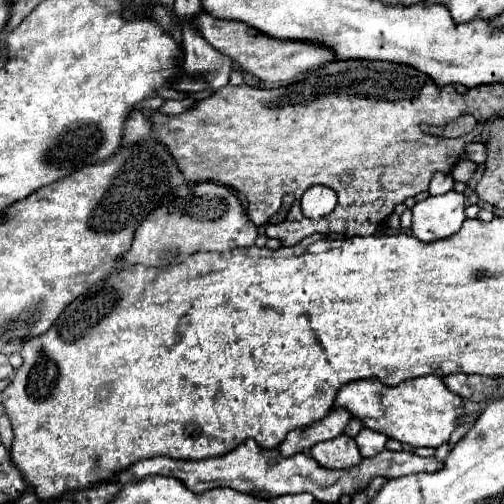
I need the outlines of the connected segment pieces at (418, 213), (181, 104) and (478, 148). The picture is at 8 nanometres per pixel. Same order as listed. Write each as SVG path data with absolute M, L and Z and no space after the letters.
M449 191L439 197L427 197L425 201L417 201L411 209L413 223L411 231L419 241L437 241L447 235L455 235L465 217L465 201L463 193Z
M185 97L185 99L169 99L169 101L165 101L163 105L161 105L161 113L165 113L165 115L179 115L179 113L183 113L183 111L187 111L189 107L193 107L195 105L195 101L193 99L189 99L189 97Z
M467 143L465 153L469 155L469 159L473 163L485 163L487 155L485 155L485 145L483 143Z

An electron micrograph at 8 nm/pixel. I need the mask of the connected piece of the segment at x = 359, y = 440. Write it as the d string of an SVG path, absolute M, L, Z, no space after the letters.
M363 427L359 431L359 435L355 437L355 443L361 451L363 457L375 457L377 453L381 453L385 449L385 443L387 443L387 437L383 437L381 433L375 433L367 427Z

